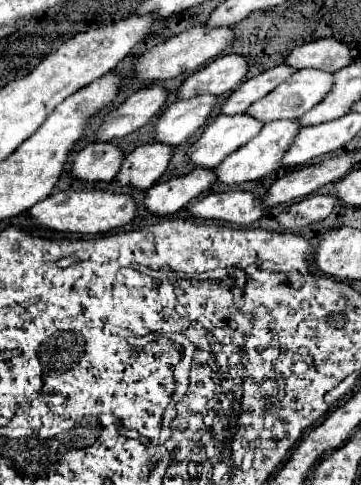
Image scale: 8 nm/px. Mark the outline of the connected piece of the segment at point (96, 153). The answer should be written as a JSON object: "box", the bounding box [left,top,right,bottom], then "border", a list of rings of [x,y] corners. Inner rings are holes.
{"box":[72,143,124,183],"border":[[[90,143],[76,153],[72,161],[72,177],[80,183],[112,181],[122,161],[124,155],[114,143]]]}

